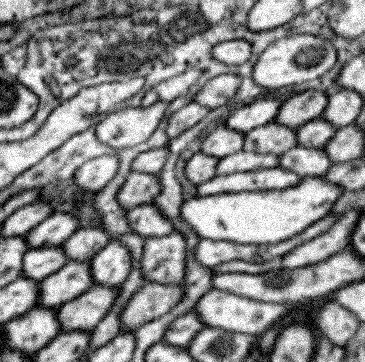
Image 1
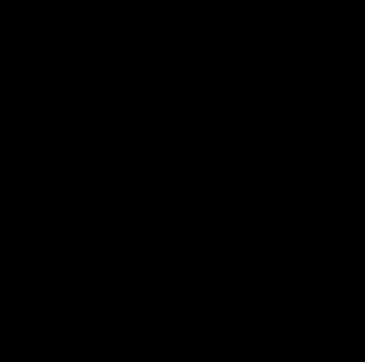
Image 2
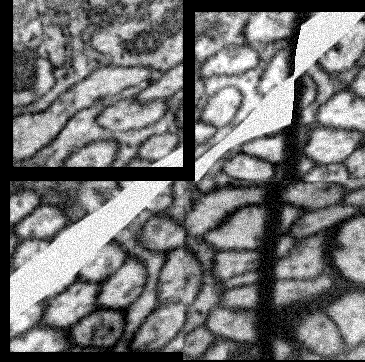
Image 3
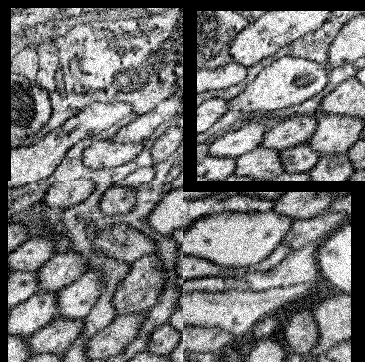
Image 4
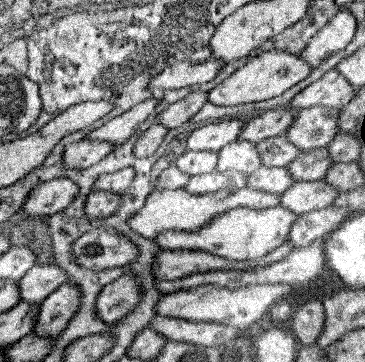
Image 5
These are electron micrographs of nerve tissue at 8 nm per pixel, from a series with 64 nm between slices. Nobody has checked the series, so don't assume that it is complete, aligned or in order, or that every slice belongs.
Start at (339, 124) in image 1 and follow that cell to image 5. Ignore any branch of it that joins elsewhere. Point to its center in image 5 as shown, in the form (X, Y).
(315, 127)

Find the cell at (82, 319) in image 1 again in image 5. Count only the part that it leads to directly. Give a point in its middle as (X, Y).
(32, 349)

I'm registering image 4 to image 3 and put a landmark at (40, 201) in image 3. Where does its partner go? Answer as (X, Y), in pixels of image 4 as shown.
(39, 225)

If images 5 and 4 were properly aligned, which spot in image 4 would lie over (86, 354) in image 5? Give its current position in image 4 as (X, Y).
(94, 353)

